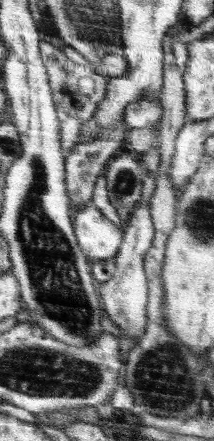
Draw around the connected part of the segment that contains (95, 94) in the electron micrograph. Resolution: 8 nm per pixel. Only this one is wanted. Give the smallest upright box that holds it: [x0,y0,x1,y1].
[39,22,109,156]

